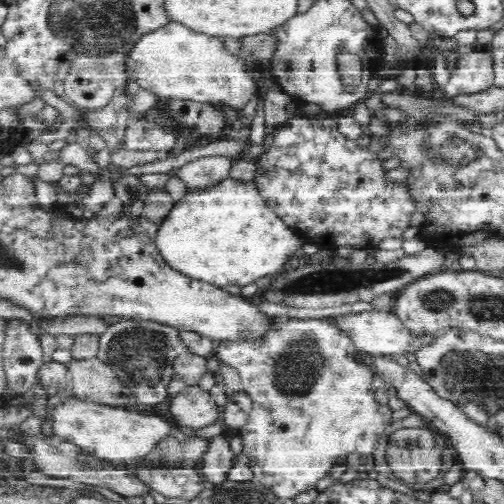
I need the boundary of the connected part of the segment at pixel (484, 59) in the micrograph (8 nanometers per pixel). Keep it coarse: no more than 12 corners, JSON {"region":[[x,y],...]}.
{"region":[[462,51],[445,85],[446,98],[495,86],[490,52]]}

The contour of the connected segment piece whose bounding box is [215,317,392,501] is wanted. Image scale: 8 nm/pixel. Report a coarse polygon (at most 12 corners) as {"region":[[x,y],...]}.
{"region":[[328,319],[221,342],[237,433],[284,501],[392,423]]}

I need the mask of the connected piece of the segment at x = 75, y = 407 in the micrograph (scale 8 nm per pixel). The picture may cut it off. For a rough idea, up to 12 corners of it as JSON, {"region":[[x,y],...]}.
{"region":[[68,398],[54,436],[131,465],[173,432],[158,416]]}

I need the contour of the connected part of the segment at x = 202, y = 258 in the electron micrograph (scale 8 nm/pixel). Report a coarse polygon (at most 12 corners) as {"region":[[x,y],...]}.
{"region":[[228,177],[188,191],[155,243],[182,274],[248,286],[304,241]]}

